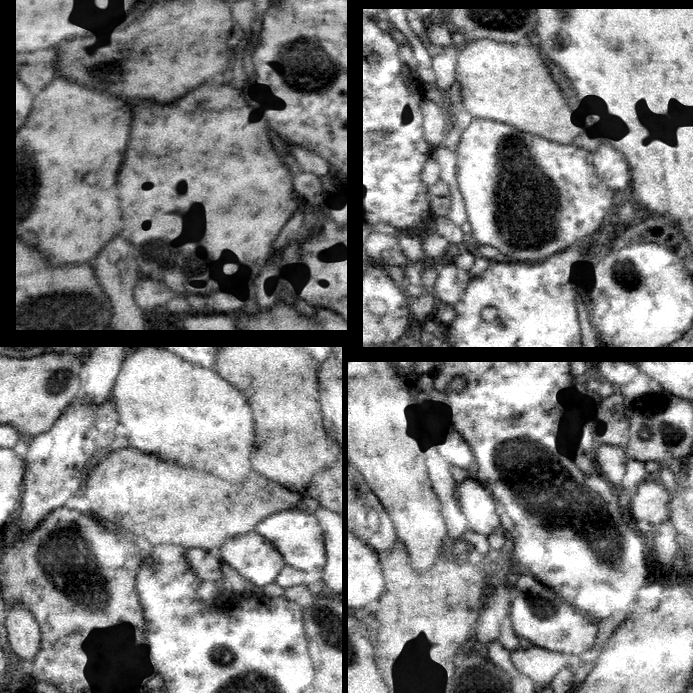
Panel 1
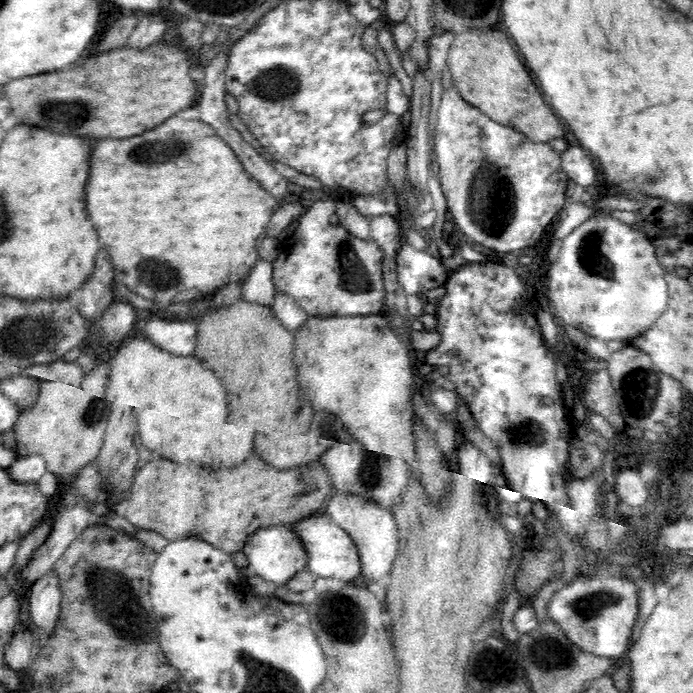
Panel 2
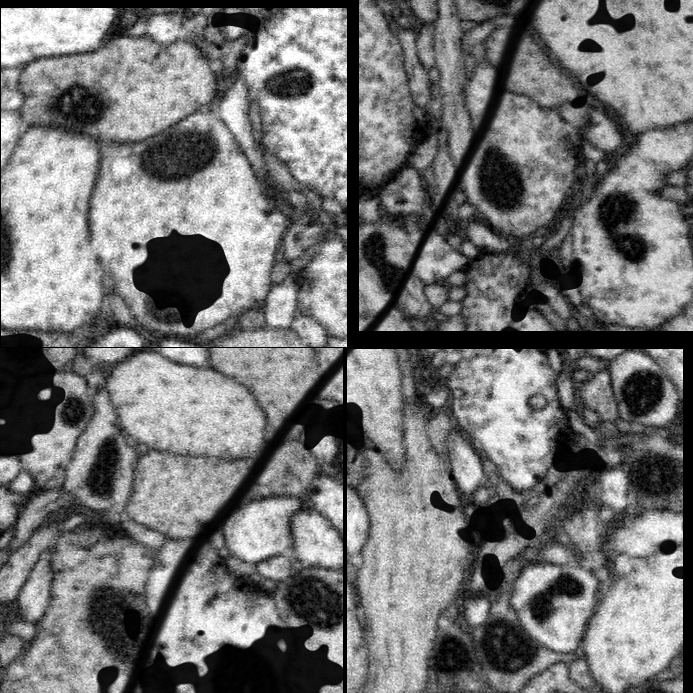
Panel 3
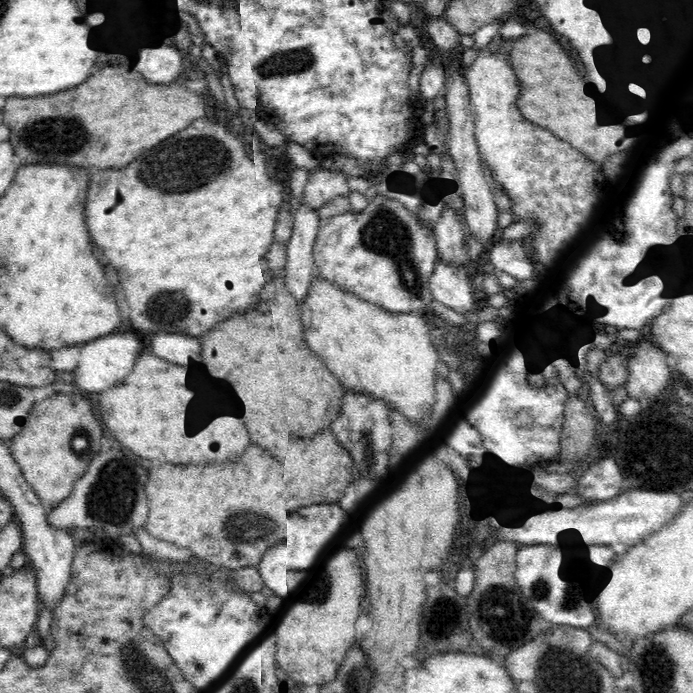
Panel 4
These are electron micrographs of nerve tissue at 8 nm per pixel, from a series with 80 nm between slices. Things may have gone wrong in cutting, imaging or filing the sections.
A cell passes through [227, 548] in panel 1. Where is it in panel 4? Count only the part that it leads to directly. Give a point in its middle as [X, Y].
[310, 538]

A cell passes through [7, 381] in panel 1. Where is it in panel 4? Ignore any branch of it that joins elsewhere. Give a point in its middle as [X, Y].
[62, 436]

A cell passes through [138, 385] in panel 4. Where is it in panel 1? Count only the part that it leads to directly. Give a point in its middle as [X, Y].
[180, 412]

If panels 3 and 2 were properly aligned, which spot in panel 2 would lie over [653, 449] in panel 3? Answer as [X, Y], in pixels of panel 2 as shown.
[661, 450]

